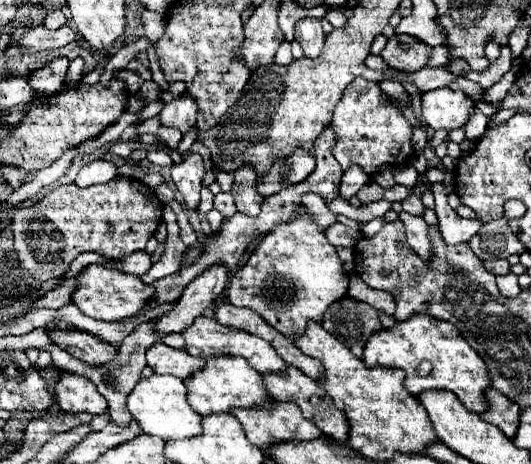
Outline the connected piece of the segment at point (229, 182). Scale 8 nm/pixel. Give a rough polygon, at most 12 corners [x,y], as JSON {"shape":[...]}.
{"shape":[[212,170],[222,192],[231,192],[234,182],[232,174]]}

